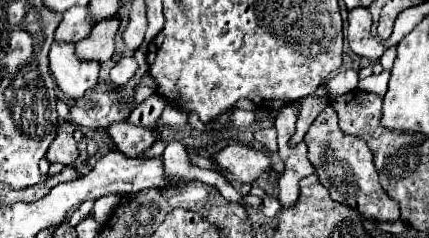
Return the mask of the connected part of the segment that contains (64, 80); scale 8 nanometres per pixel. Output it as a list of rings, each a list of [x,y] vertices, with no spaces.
[[[52,43],[50,69],[58,87],[70,97],[78,99],[98,83],[98,61],[80,61],[74,43]]]

